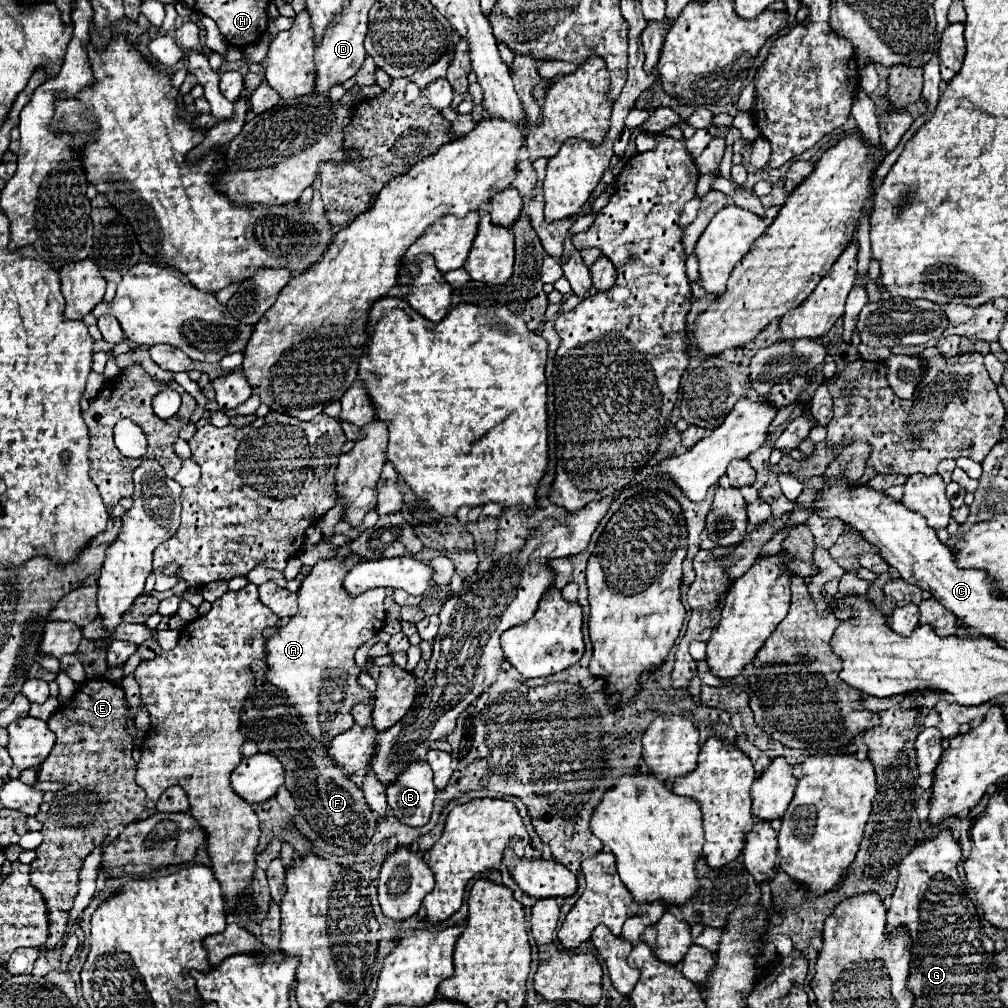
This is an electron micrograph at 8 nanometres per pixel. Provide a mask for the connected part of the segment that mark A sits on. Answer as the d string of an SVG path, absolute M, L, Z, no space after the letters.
M348 556L344 562L340 562L338 558L320 560L302 582L302 588L298 592L298 614L292 616L286 626L282 626L272 638L266 640L266 654L268 654L266 680L278 686L286 694L286 704L294 708L292 710L294 716L298 716L306 724L306 732L310 732L310 736L314 736L318 744L330 744L334 736L354 726L352 708L356 704L374 702L374 696L358 684L360 668L354 662L354 654L364 642L368 642L374 634L382 630L384 620L386 620L386 612L382 606L386 592L384 588L374 588L360 596L346 594L342 580L348 574L348 570L358 562L362 560L356 556Z

